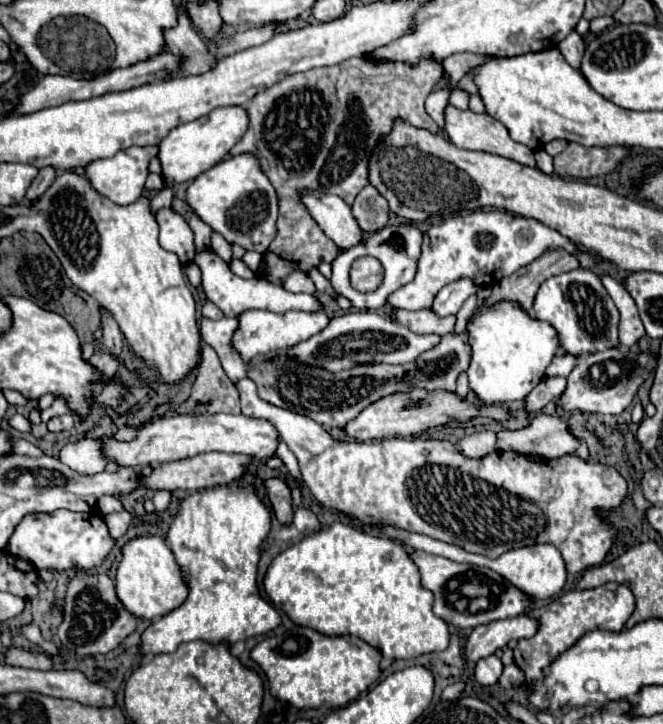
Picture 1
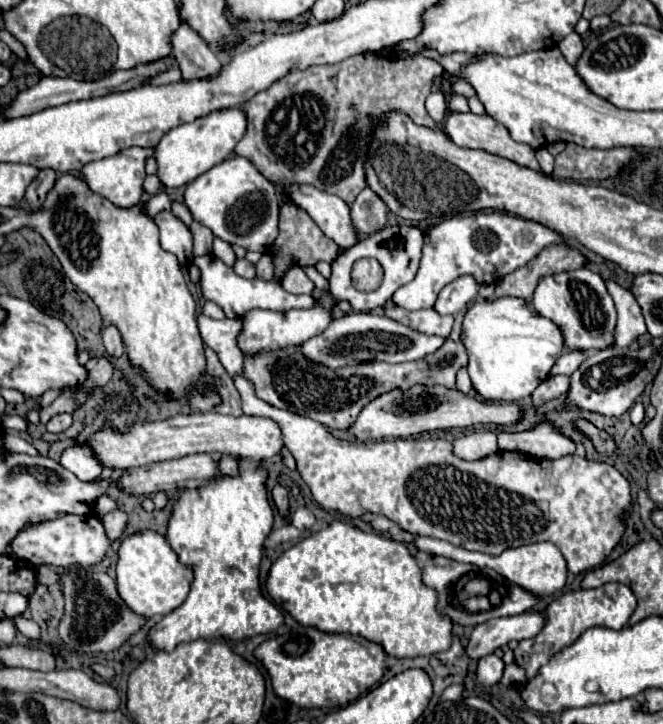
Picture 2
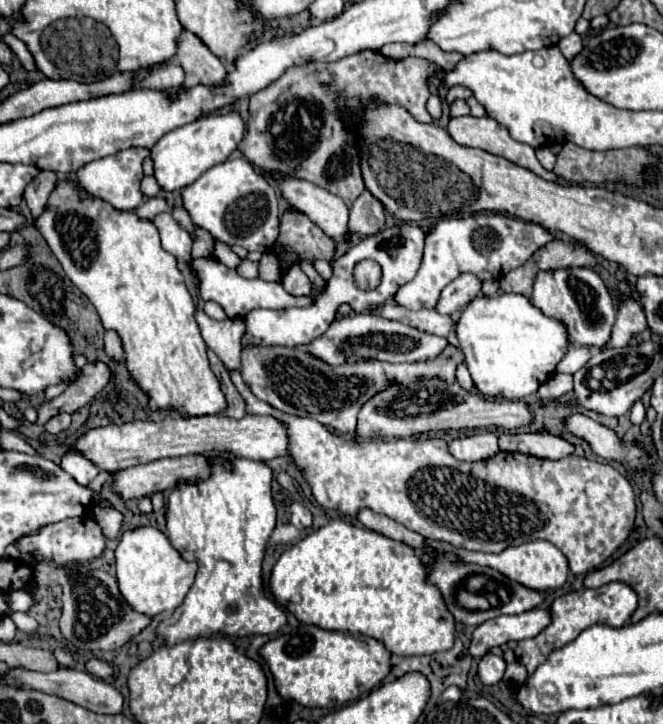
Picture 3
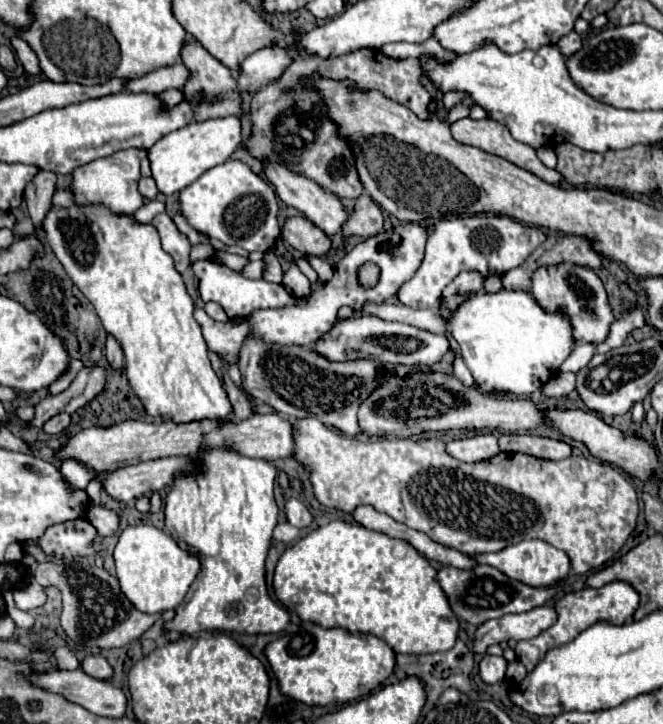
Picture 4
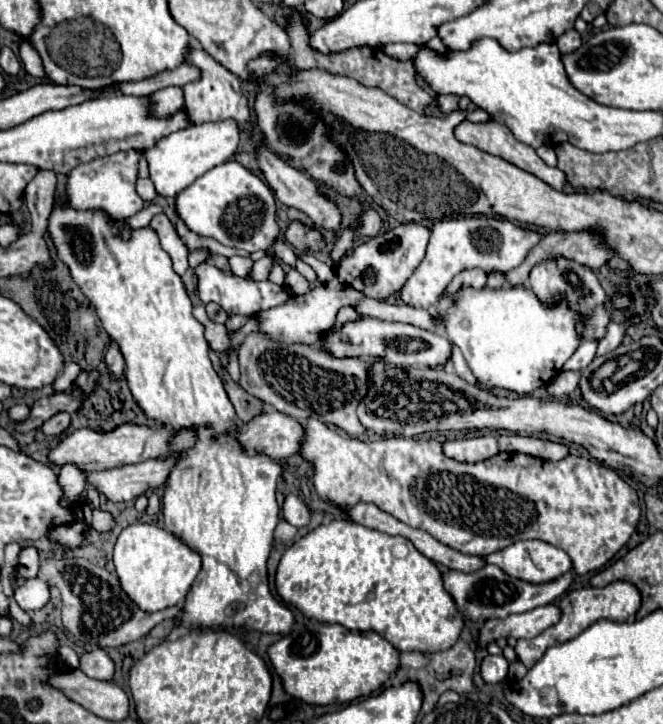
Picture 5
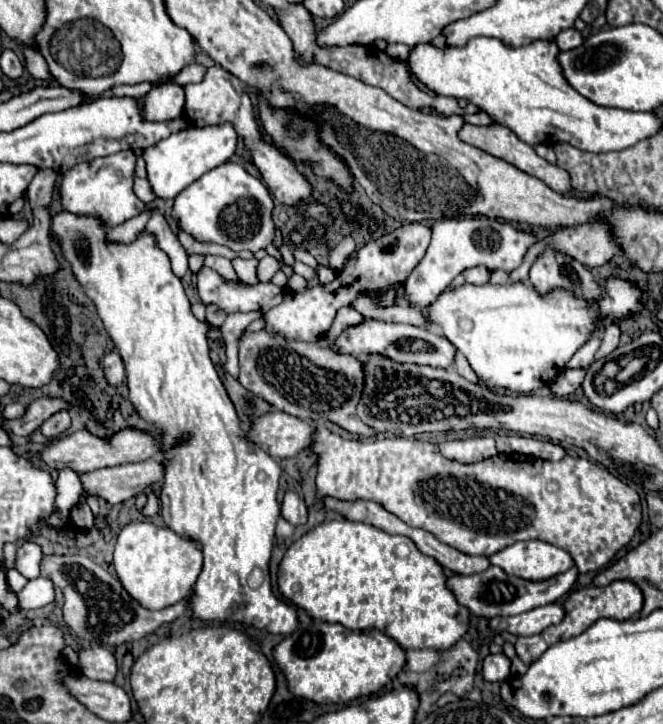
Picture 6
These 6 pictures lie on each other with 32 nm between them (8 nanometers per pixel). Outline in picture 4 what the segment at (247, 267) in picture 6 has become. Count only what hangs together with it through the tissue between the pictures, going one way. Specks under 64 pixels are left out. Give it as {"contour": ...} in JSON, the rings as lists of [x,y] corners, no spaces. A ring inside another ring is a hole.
{"contour":[[[216,250],[216,256],[218,256],[228,268],[232,268],[232,270],[236,270],[236,272],[240,272],[240,270],[244,268],[244,264],[248,262],[248,258],[242,258],[242,256],[238,256],[238,254],[230,254],[230,252],[226,252],[226,250]]]}

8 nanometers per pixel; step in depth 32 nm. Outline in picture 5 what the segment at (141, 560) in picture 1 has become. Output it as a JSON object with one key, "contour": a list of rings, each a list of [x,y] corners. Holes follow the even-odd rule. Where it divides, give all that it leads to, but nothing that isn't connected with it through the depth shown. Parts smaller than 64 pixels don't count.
{"contour":[[[132,524],[122,530],[114,546],[118,580],[128,598],[144,612],[158,612],[180,604],[200,572],[200,554],[180,542],[174,534],[154,524]]]}

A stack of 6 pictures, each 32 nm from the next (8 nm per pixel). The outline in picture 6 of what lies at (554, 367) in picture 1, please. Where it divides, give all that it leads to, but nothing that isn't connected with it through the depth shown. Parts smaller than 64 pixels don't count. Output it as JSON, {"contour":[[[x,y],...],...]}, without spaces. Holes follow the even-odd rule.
{"contour":[[[602,332],[596,336],[592,336],[574,356],[572,356],[572,360],[566,364],[566,368],[586,368],[586,366],[590,366],[592,362],[594,362],[594,354],[596,354],[596,350],[598,350],[598,346],[600,346],[600,340],[602,340]]]}

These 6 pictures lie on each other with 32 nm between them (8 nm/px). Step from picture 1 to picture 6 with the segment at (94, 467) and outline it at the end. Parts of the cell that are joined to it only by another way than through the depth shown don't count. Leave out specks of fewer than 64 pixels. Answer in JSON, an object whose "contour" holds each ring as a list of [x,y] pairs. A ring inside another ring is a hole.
{"contour":[[[72,468],[60,470],[60,476],[56,480],[56,488],[58,488],[58,496],[56,496],[58,514],[50,516],[48,526],[54,528],[54,530],[60,530],[60,528],[66,526],[66,520],[68,520],[68,514],[70,514],[72,506],[80,502],[84,488],[80,484],[80,474]]]}

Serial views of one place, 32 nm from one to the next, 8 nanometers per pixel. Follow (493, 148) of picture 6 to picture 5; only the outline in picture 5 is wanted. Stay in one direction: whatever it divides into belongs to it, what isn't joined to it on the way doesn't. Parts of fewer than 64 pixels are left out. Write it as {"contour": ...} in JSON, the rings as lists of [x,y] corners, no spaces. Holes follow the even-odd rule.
{"contour":[[[462,120],[462,122],[454,128],[454,136],[456,136],[460,142],[464,142],[464,144],[476,146],[476,148],[492,154],[492,156],[500,156],[500,158],[516,164],[518,168],[522,168],[522,170],[538,176],[540,180],[544,180],[546,184],[550,184],[550,186],[556,188],[556,190],[562,190],[562,188],[566,186],[566,176],[564,176],[564,172],[558,170],[558,168],[546,166],[546,164],[538,158],[538,154],[534,152],[534,148],[528,146],[528,144],[524,144],[524,142],[518,142],[504,124],[498,124],[498,122],[494,122],[494,120],[488,120],[488,122],[484,122],[484,124],[476,124],[476,122],[470,122],[470,120]]]}

